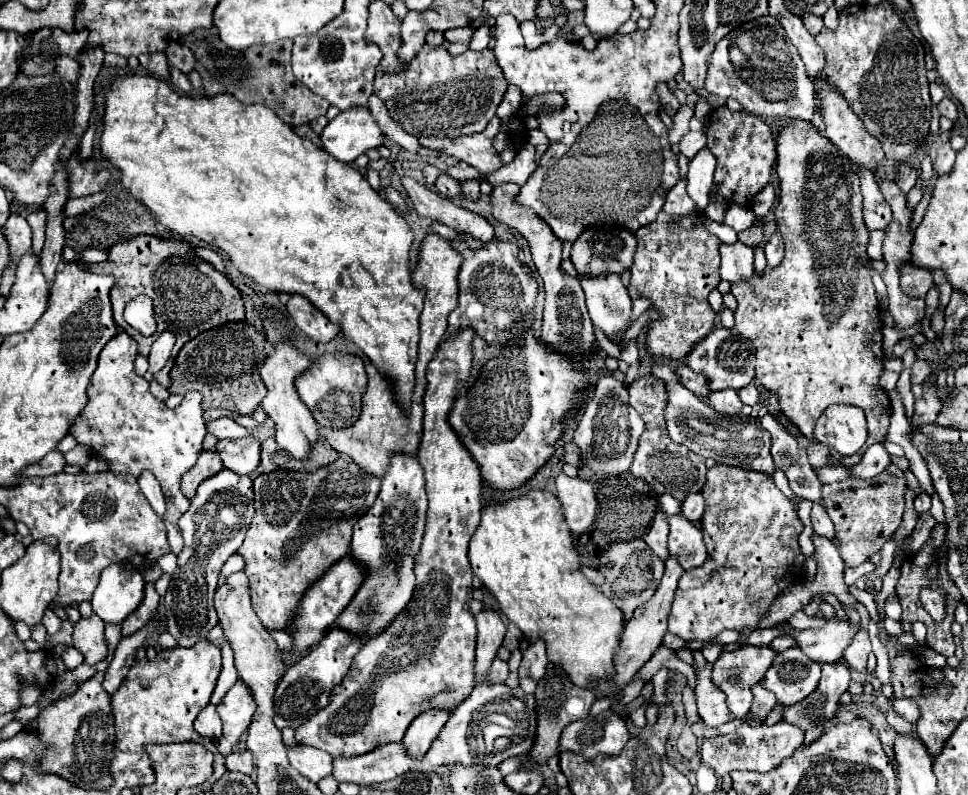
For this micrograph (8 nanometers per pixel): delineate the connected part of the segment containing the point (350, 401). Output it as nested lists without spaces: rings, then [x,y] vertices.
[[[326,352],[318,356],[306,372],[296,376],[296,390],[302,402],[310,408],[314,420],[320,426],[328,428],[350,428],[360,416],[360,400],[366,392],[368,376],[364,370],[364,362],[360,356],[342,354],[342,352]]]

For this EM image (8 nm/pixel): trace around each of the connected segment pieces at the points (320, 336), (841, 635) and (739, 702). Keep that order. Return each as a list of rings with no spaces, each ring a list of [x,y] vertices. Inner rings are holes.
[[[292,294],[286,308],[296,326],[316,342],[330,342],[340,334],[340,326],[330,322],[314,304],[310,304],[300,294]]]
[[[823,600],[819,605],[826,624],[814,630],[794,630],[790,636],[798,640],[798,646],[806,656],[816,662],[838,662],[852,642],[852,638],[860,632],[860,626],[850,626],[848,620],[836,620],[836,608]]]
[[[744,646],[734,652],[724,652],[716,662],[714,662],[714,672],[712,680],[716,686],[720,686],[726,692],[726,704],[728,710],[732,712],[732,718],[744,718],[752,706],[752,692],[750,688],[762,680],[766,670],[772,666],[776,658],[776,652],[770,646]]]

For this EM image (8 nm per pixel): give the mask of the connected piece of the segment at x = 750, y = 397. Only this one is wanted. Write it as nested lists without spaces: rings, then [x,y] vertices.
[[[748,384],[746,388],[738,390],[738,396],[740,396],[740,400],[742,400],[744,404],[750,404],[750,406],[760,404],[760,400],[758,400],[758,390],[756,390],[754,384]]]

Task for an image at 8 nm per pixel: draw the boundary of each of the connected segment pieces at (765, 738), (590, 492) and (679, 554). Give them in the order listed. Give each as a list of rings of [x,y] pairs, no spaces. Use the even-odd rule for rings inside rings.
[[[780,720],[772,726],[768,726],[764,722],[758,726],[740,724],[734,732],[726,734],[726,736],[716,736],[716,738],[704,740],[700,754],[702,754],[704,764],[708,764],[718,776],[726,776],[734,770],[756,770],[760,774],[766,774],[766,772],[778,768],[784,758],[792,756],[792,752],[796,748],[800,748],[802,742],[804,742],[804,730],[786,720]]]
[[[564,472],[556,476],[556,498],[562,504],[564,520],[574,534],[582,534],[596,518],[598,502],[592,482],[582,478],[570,478]]]
[[[670,516],[668,536],[669,552],[682,568],[687,571],[704,564],[704,542],[702,532],[690,524],[684,516]]]

